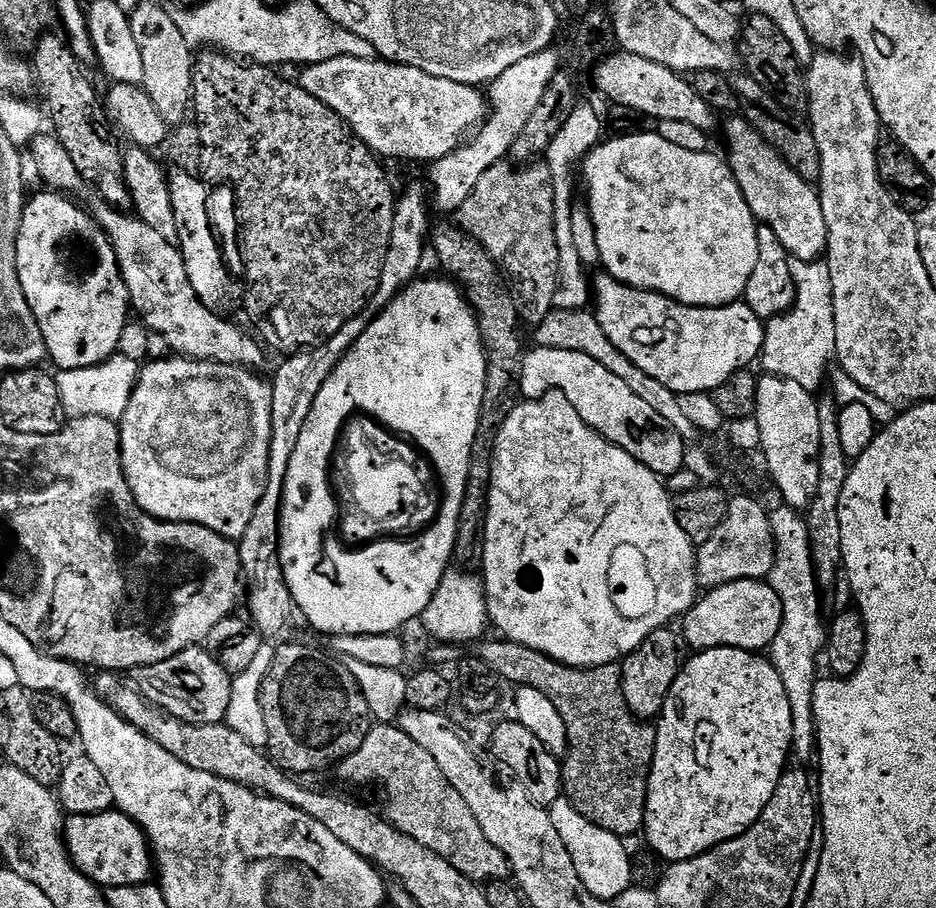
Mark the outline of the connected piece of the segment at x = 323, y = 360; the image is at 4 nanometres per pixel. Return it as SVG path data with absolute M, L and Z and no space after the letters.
M367 315L356 316L350 322L346 322L346 326L342 326L342 330L338 330L338 334L331 336L319 348L305 348L303 352L293 352L287 358L281 359L284 361L277 366L276 377L271 377L270 380L272 385L272 433L270 434L268 481L266 482L266 490L262 494L262 502L258 502L258 506L254 510L254 518L250 518L250 526L246 526L246 534L238 542L240 567L244 571L248 585L246 596L247 600L249 599L250 614L258 624L256 625L257 631L268 638L280 633L287 626L292 612L294 616L292 595L284 582L284 574L280 564L280 506L284 503L284 483L290 470L290 458L294 454L295 448L298 447L302 426L306 426L306 418L310 418L310 410L314 406L314 398L318 398L318 390L322 390L326 378L330 378L330 374L334 374L334 370L344 361L344 355L351 350L354 342L358 342L360 335L367 330L368 321Z

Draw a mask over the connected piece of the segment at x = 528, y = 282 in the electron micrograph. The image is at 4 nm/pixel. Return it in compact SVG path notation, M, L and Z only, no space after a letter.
M501 162L490 166L490 170L478 178L474 194L462 202L458 226L467 236L487 248L491 256L502 262L503 271L520 283L518 315L521 321L530 326L542 323L553 310L554 290L558 286L558 242L554 242L554 182L547 163L533 162L527 166L517 166L511 162Z

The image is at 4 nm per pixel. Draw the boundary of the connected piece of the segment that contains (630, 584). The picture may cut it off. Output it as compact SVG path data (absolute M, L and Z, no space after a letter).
M555 388L542 394L536 400L524 400L516 409L505 415L492 445L492 477L488 491L488 517L484 523L484 543L482 545L482 579L484 597L488 600L488 619L499 635L515 644L538 650L571 668L597 668L623 661L638 650L654 631L667 629L671 620L683 617L692 609L698 599L696 580L697 549L692 540L678 526L678 518L672 509L673 497L664 489L665 481L651 472L645 464L640 464L626 450L612 444L600 436L570 406L570 398Z

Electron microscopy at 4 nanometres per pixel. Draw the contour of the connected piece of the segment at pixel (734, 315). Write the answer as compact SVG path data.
M600 274L594 280L594 313L606 336L630 362L679 395L695 392L710 394L722 386L730 374L745 371L752 363L755 365L764 350L765 321L760 320L758 314L754 314L754 310L743 302L721 308L695 308L680 304L660 292L632 288L629 284L618 282L613 276Z

